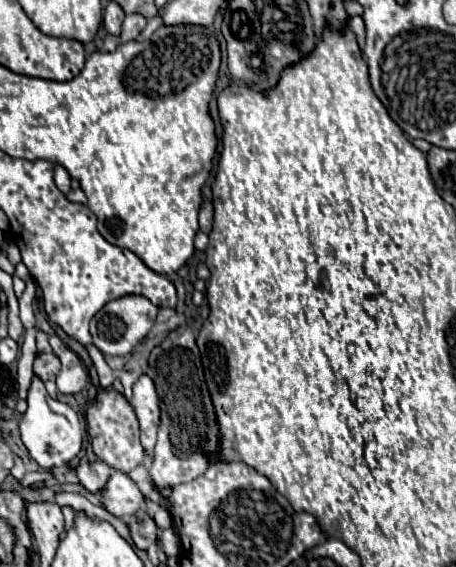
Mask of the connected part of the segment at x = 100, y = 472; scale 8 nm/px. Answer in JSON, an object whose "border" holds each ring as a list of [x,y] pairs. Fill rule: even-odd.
{"border":[[[93,462],[93,464],[79,464],[75,468],[77,476],[79,476],[79,482],[93,494],[101,494],[109,476],[111,476],[111,470],[105,462]]]}

